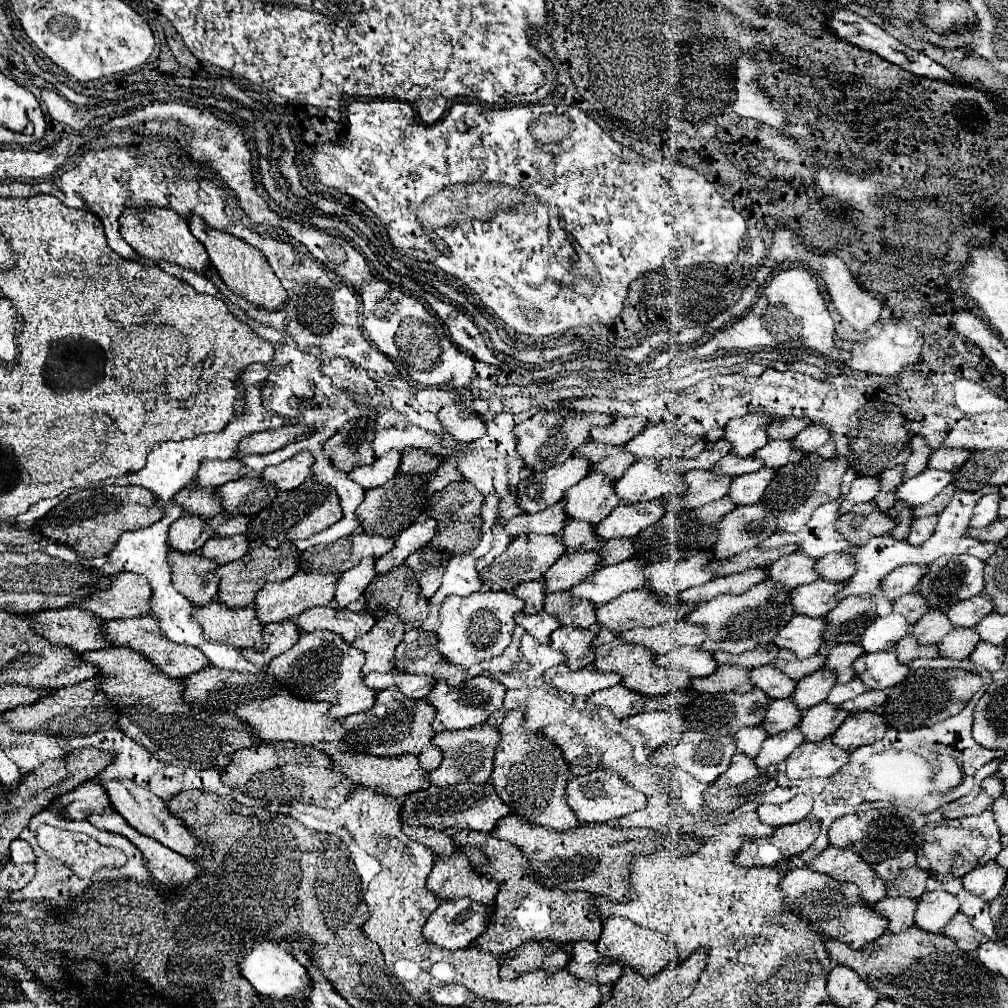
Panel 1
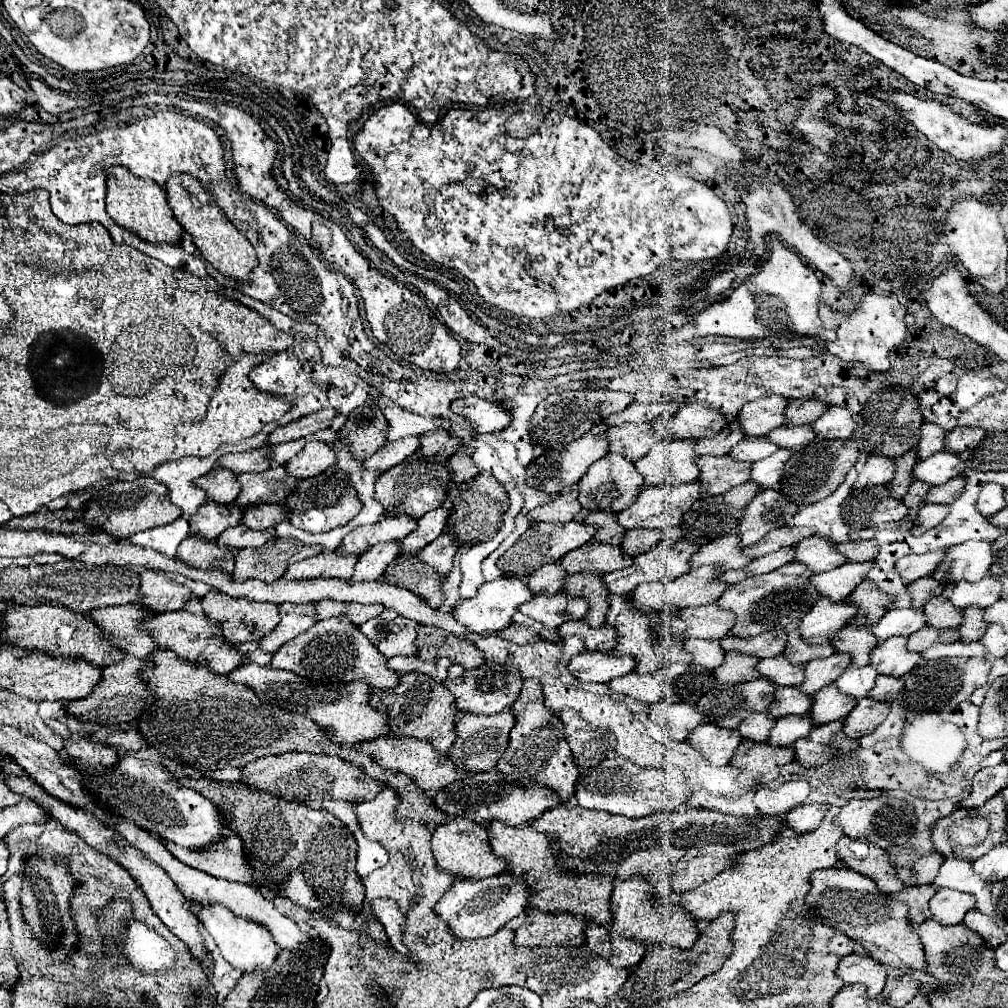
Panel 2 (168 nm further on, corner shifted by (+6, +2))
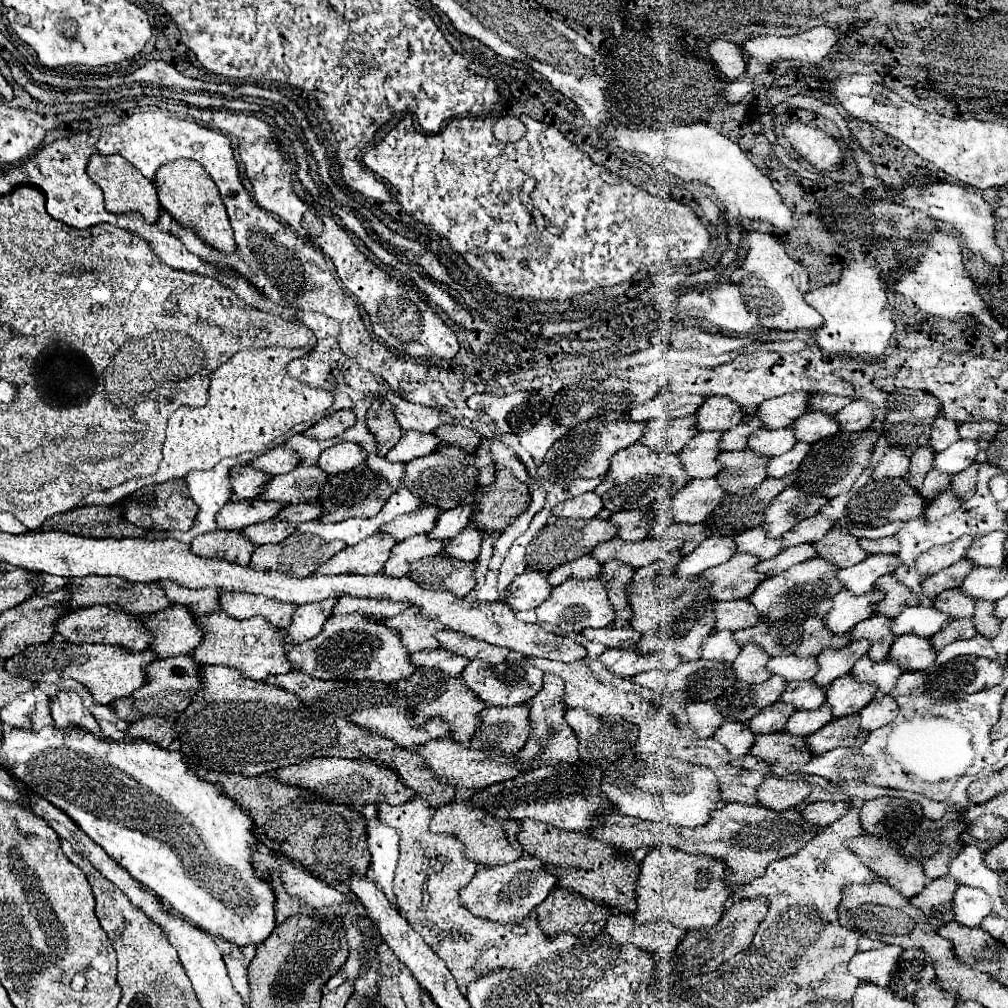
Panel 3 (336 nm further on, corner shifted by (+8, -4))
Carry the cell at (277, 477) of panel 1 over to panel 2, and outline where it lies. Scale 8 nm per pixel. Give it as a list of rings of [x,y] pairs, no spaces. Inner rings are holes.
[[[308,442],[304,450],[286,464],[286,470],[290,470],[290,474],[296,478],[310,478],[324,472],[334,462],[336,462],[334,446],[326,442]]]

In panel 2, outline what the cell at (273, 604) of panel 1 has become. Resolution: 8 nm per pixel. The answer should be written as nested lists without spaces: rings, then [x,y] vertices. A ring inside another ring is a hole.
[[[322,552],[304,562],[296,562],[286,570],[286,578],[350,578],[354,574],[354,566],[358,562],[358,554],[338,554],[338,552]]]

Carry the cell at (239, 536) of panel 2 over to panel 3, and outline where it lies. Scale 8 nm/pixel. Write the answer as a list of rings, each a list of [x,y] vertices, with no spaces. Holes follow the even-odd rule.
[[[268,520],[268,522],[260,522],[260,524],[252,524],[248,528],[242,530],[244,538],[248,538],[254,546],[260,544],[278,544],[284,538],[288,538],[294,532],[294,526],[288,522],[280,522],[280,520]]]

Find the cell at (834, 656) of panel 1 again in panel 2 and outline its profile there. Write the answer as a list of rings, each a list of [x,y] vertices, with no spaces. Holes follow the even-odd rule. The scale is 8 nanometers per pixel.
[[[844,626],[830,642],[836,652],[850,652],[854,666],[866,666],[870,662],[870,652],[878,646],[876,636],[866,626]]]

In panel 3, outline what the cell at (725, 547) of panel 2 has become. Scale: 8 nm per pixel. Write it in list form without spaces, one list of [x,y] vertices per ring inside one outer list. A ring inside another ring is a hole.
[[[752,528],[752,530],[746,530],[742,534],[738,534],[734,538],[734,552],[740,554],[740,552],[748,552],[748,554],[754,554],[760,558],[760,562],[764,560],[770,560],[772,556],[776,556],[778,552],[782,550],[782,544],[780,540],[772,540],[766,536],[766,530],[764,528]]]

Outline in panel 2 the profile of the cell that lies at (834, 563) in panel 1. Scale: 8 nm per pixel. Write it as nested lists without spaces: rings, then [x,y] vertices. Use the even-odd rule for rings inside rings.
[[[858,540],[858,542],[846,542],[840,544],[838,550],[846,554],[848,562],[868,562],[878,556],[878,542],[876,540]]]

